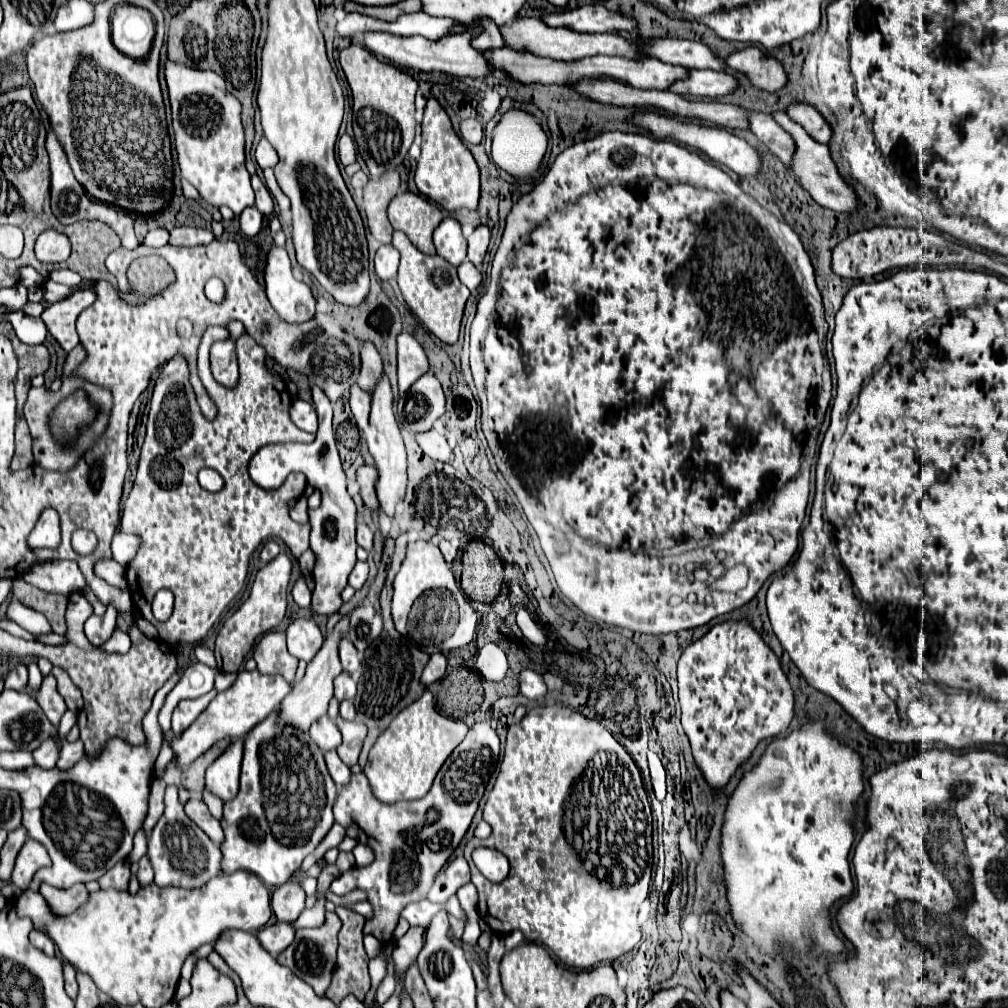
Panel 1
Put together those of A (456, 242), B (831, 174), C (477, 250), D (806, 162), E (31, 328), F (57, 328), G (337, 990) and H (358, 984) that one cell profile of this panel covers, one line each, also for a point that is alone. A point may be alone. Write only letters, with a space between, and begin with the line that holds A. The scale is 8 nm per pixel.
A
B D
C
E
F
G H

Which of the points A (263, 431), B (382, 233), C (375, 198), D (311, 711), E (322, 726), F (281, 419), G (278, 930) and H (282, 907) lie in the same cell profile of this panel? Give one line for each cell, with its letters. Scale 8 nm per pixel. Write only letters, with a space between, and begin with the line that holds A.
A F
B C
D
E
G
H

